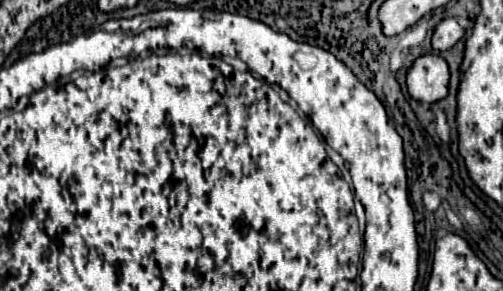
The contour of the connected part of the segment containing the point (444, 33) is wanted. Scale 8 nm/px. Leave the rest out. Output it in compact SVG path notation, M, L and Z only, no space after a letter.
M446 17L434 27L432 47L438 51L446 51L446 49L454 47L462 37L464 37L464 29L456 23L454 17Z

